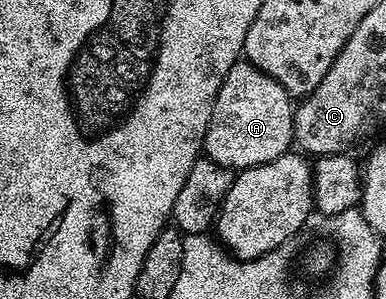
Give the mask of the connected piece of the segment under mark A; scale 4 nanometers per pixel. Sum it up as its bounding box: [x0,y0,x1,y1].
[203,61,294,169]

